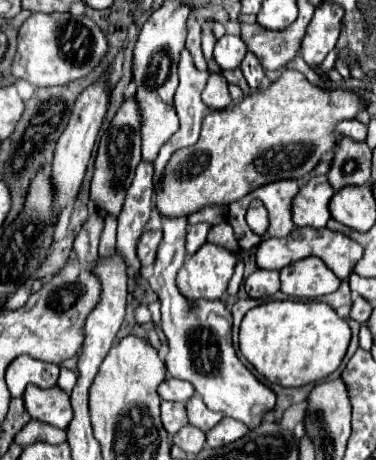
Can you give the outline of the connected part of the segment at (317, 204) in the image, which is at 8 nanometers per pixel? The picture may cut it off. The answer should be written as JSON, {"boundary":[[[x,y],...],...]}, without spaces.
{"boundary":[[[312,176],[292,200],[292,222],[296,226],[326,228],[330,220],[328,200],[334,190],[330,188],[326,176]]]}

